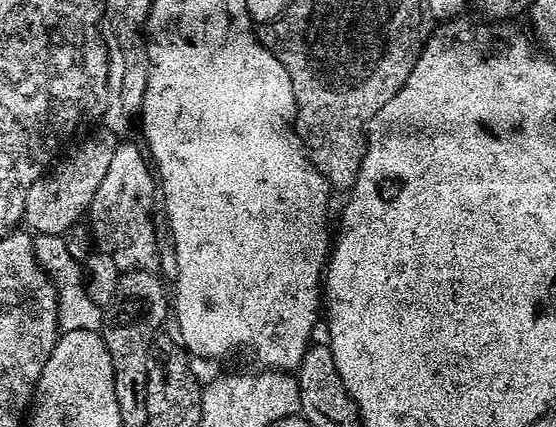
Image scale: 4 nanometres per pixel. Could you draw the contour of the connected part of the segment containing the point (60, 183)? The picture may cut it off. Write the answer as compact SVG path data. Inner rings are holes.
M96 132L86 137L64 161L61 159L55 167L40 176L26 194L23 223L28 223L27 227L33 233L42 236L67 233L67 228L74 227L82 220L92 204L94 194L98 194L98 186L102 186L102 178L106 178L106 170L117 143L117 137L112 137L110 133Z

